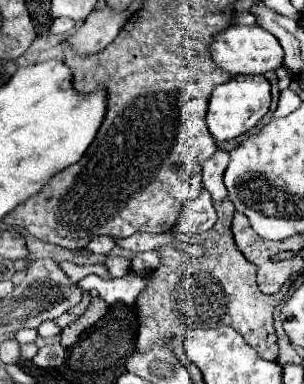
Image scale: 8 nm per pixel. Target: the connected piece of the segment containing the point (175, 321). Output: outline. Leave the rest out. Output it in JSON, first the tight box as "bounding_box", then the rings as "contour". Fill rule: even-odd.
{"bounding_box":[137,200,279,360],"contour":[[[229,200],[225,202],[215,202],[215,210],[217,210],[217,224],[199,236],[193,236],[191,240],[195,244],[199,244],[203,248],[203,256],[199,258],[191,258],[187,254],[181,252],[181,248],[159,248],[159,256],[161,256],[161,266],[157,270],[151,272],[151,282],[149,286],[139,294],[137,298],[137,308],[139,308],[139,332],[137,332],[137,350],[145,352],[151,348],[151,344],[155,340],[163,340],[175,356],[179,356],[179,344],[183,342],[183,336],[187,334],[187,330],[191,328],[215,328],[219,324],[231,326],[235,328],[257,352],[259,356],[267,358],[267,360],[277,360],[279,356],[279,346],[277,346],[277,336],[273,330],[273,310],[279,304],[279,296],[265,296],[263,292],[259,292],[257,288],[257,266],[247,262],[247,258],[241,254],[241,250],[237,248],[233,234],[231,234],[231,220],[233,220],[233,204]]]}

